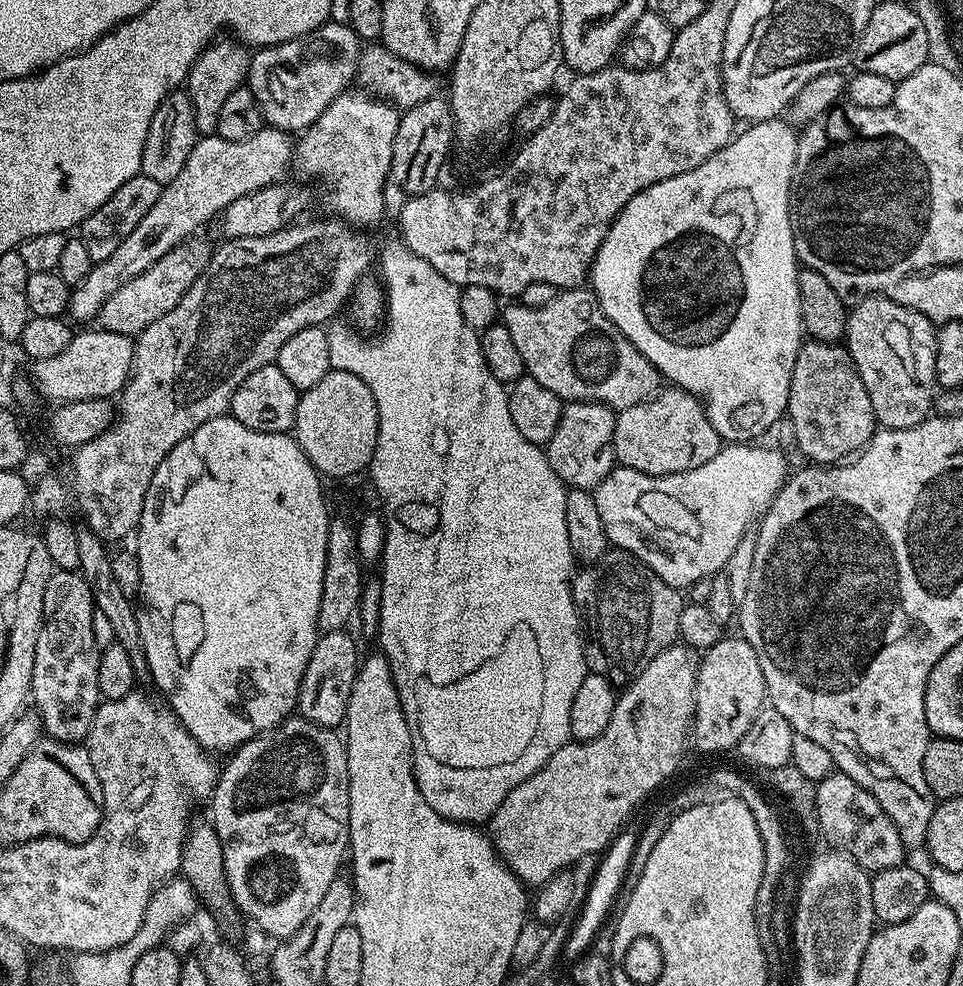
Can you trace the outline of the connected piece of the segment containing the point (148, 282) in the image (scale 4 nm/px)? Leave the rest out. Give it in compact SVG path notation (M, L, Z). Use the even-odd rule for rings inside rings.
M196 242L179 244L174 250L170 250L170 254L158 258L158 262L150 266L150 270L118 286L118 290L114 290L114 294L110 294L110 298L106 298L102 306L98 317L99 327L108 332L135 338L142 330L146 330L146 326L150 326L150 322L158 322L162 314L170 314L170 310L178 306L182 294L190 290L192 283L200 277L202 270L208 264L210 248L204 244L192 243Z

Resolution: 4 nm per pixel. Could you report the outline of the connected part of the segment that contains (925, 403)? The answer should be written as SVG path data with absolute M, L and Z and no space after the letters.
M868 296L849 311L844 340L850 358L858 370L858 378L862 378L866 394L870 394L870 406L874 406L876 422L880 428L906 430L928 419L933 411L934 401L938 396L934 370L937 331L937 325L918 314L918 310L902 306L885 296Z

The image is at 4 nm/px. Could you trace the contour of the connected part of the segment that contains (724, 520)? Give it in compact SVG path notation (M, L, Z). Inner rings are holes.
M748 442L729 443L727 446L721 447L720 452L714 454L714 458L710 458L710 462L706 462L706 466L698 466L689 472L670 474L669 476L647 476L638 470L630 470L619 466L613 467L612 473L594 490L598 502L598 514L602 517L602 526L606 526L609 545L621 548L623 552L634 554L643 564L650 566L650 570L654 570L654 574L658 574L658 578L662 578L662 582L681 590L691 589L692 584L698 582L698 578L703 576L713 577L716 573L725 571L734 548L738 546L738 542L741 542L744 536L749 535L751 528L748 527L752 523L753 527L768 511L768 507L772 505L772 500L779 494L780 488L786 479L786 471L784 472L784 458L786 456L783 451L772 446L771 448L752 447L756 446Z

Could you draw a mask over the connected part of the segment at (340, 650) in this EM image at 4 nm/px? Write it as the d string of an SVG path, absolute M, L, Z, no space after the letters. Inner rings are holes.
M341 630L317 635L314 654L310 654L306 674L302 674L302 686L298 690L296 703L299 715L323 728L339 729L348 718L350 690L362 659L362 652L356 649L356 640L350 633Z

